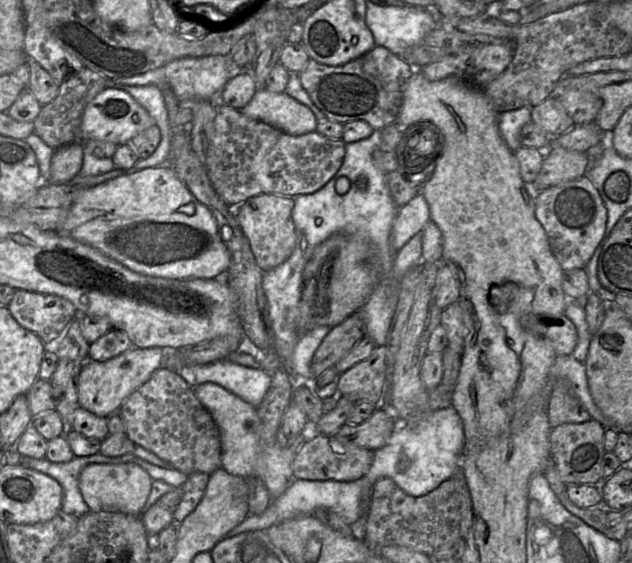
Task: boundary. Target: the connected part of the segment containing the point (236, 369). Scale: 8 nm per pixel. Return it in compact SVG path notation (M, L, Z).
M221 359L203 365L183 365L178 374L193 388L212 382L258 407L272 382L272 376L262 368L251 368Z

